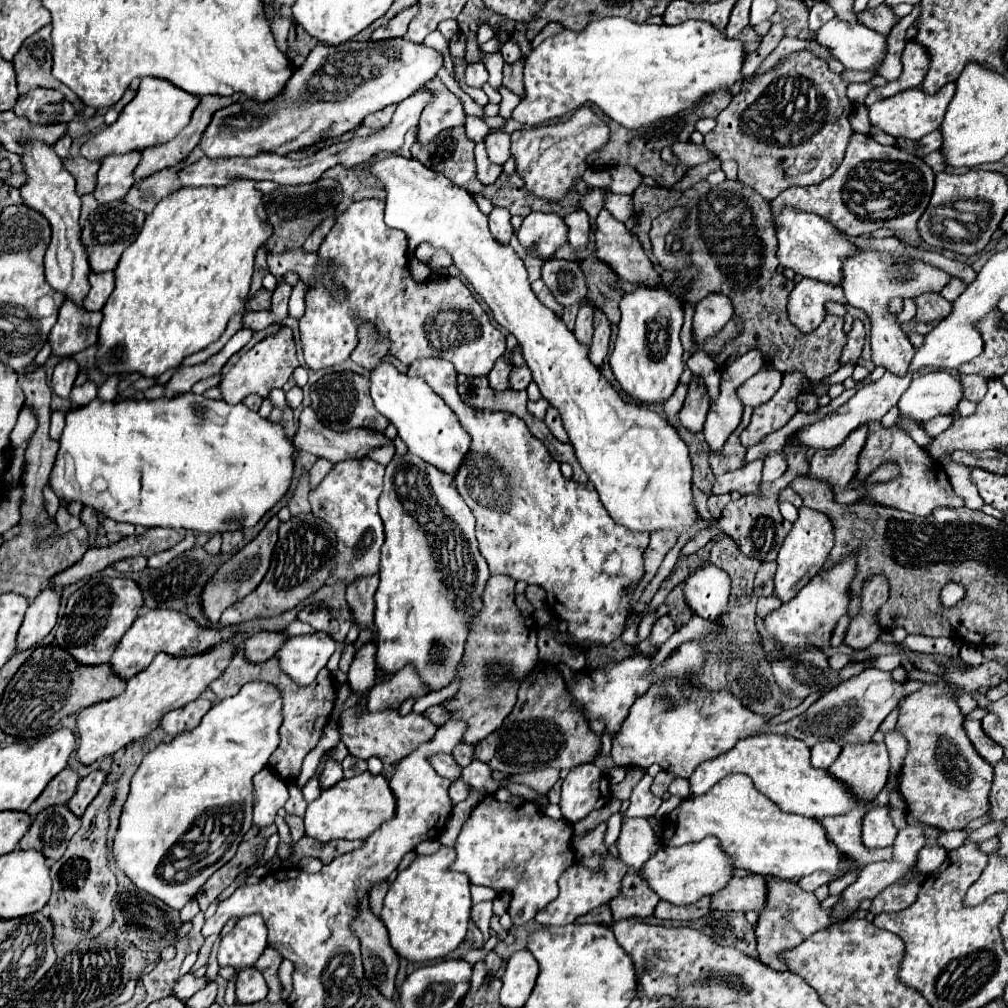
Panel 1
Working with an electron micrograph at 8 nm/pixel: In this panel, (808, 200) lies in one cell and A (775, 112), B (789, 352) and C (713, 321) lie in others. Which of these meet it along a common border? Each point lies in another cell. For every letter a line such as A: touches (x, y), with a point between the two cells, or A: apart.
A: touches (821, 180)
B: touches (770, 209)
C: apart

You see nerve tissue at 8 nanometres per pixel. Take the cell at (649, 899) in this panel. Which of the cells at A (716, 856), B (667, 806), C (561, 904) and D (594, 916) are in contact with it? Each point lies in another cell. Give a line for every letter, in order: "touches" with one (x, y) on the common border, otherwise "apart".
A: touches (647, 885)
B: apart
C: touches (621, 887)
D: touches (610, 912)

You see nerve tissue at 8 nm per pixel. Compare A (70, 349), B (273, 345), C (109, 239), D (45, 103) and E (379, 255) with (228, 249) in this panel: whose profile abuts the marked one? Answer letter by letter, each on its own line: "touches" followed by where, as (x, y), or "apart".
A: touches (99, 326)
B: apart
C: touches (131, 244)
D: apart
E: apart

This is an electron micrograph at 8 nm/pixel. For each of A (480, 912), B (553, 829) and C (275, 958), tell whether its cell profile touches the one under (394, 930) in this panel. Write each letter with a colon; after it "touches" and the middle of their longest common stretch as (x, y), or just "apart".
A: touches (469, 912)
B: touches (458, 870)
C: apart

